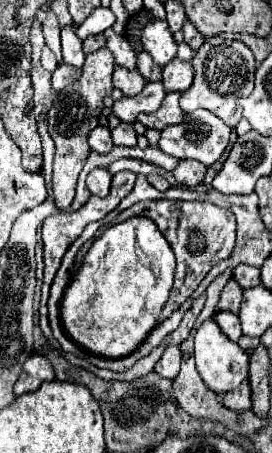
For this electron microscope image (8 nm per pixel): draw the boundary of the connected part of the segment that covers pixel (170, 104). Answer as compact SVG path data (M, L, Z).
M171 91L171 93L167 93L167 97L163 99L163 103L161 103L161 107L159 107L157 111L139 115L139 121L141 121L145 127L149 127L149 129L159 129L159 131L163 131L163 129L169 127L169 125L181 123L183 117L185 117L185 113L183 113L181 107L179 107L179 93Z

